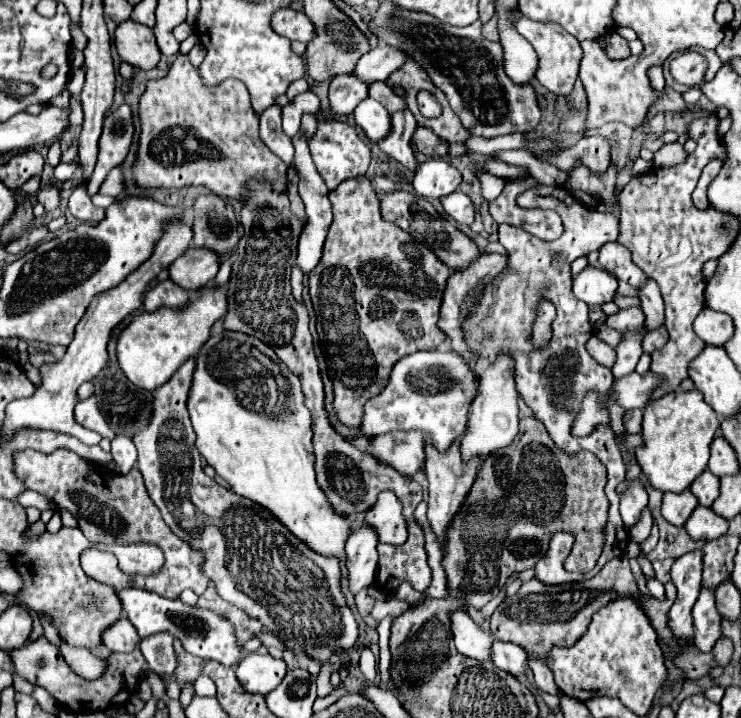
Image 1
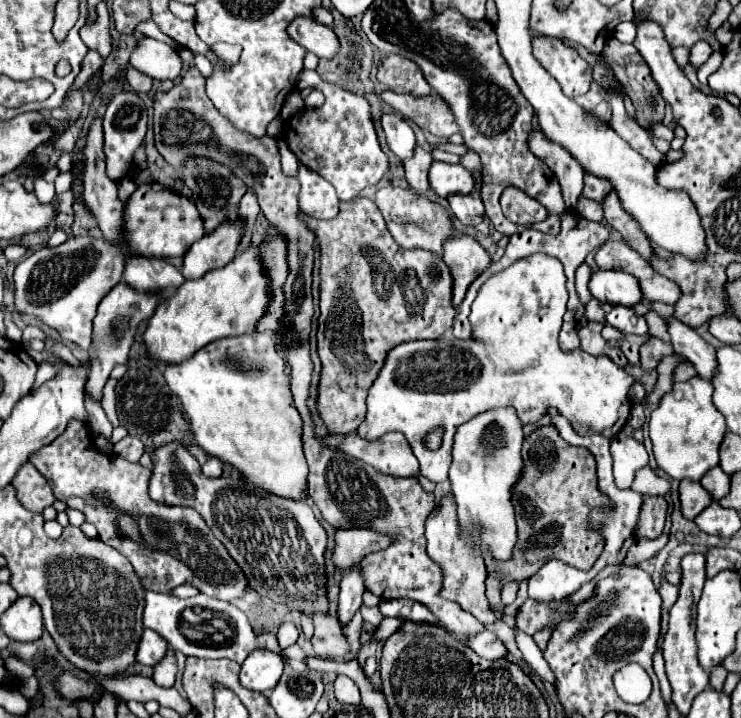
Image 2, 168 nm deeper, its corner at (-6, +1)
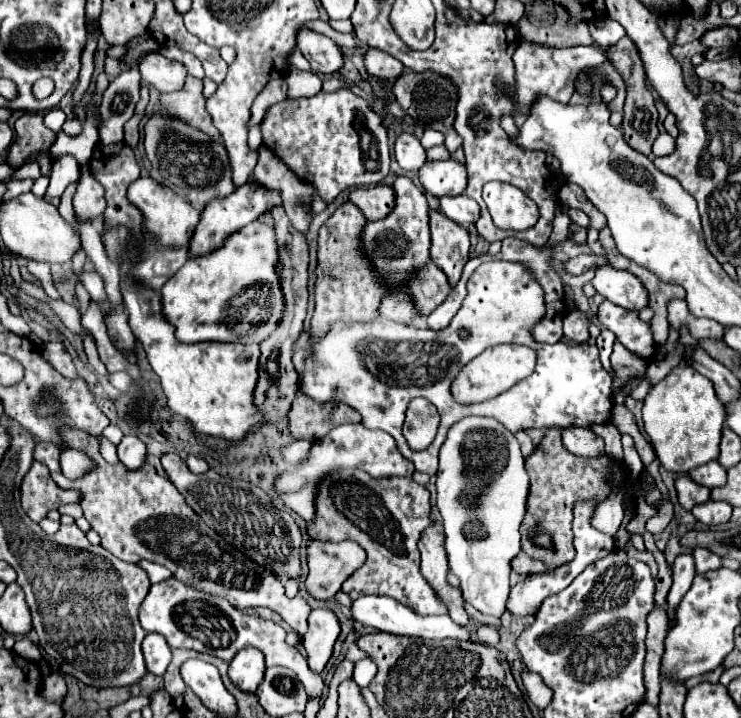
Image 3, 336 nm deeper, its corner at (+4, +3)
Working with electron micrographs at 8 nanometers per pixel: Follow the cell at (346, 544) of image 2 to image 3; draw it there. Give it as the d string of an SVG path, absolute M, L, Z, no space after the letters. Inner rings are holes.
M312 541L306 549L306 589L314 599L332 599L342 583L366 561L366 551L354 541Z

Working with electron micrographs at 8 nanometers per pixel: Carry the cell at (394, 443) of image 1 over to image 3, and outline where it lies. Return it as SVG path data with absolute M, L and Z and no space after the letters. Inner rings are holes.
M356 423L356 425L340 425L340 427L332 429L326 437L314 441L308 459L298 467L280 473L274 479L274 489L280 493L284 505L288 509L292 509L294 513L298 513L306 521L306 525L310 525L314 521L318 485L328 475L332 475L340 469L346 469L346 467L362 469L374 479L394 477L394 475L412 475L414 473L414 465L410 461L406 461L402 457L402 453L398 453L394 439L388 433L372 431L372 429L366 429L362 423Z

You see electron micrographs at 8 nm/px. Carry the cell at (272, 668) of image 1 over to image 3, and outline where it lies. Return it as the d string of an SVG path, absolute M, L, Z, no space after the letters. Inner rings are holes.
M240 649L230 661L230 679L242 691L258 689L266 671L265 659L258 649Z

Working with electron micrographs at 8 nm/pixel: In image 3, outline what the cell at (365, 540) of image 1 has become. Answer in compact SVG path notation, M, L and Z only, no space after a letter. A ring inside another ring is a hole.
M320 607L310 613L308 631L302 637L302 647L308 653L308 667L314 673L322 673L328 659L332 657L334 641L340 635L340 623L334 611Z

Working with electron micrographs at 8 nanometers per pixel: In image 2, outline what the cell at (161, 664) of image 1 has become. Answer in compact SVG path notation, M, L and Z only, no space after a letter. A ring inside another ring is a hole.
M168 649L164 659L154 665L152 679L162 687L172 687L174 681L176 681L176 673L178 673L178 659L176 659L174 651Z

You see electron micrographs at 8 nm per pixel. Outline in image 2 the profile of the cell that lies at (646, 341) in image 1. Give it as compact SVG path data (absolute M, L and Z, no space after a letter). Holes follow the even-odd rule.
M650 337L642 347L640 347L640 365L644 371L652 371L656 369L656 365L660 363L662 357L674 353L672 345L658 339L658 337Z

